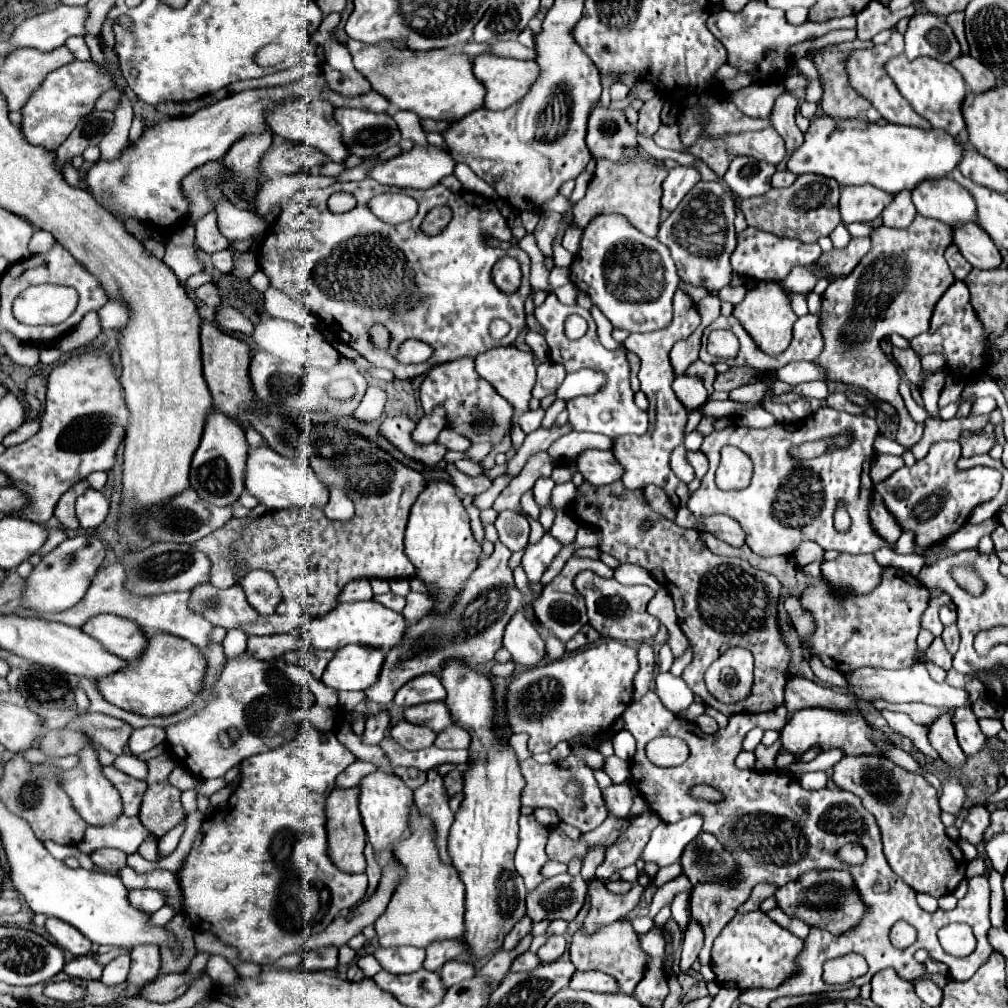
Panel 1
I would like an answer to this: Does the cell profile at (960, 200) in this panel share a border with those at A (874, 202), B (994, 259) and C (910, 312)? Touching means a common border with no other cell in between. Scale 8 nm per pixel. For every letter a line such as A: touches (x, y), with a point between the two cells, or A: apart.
A: apart
B: touches (963, 221)
C: touches (934, 218)

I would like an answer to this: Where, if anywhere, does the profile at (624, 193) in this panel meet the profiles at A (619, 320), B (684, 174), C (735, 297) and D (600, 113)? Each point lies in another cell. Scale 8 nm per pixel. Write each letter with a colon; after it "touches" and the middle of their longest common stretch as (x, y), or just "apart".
A: touches (625, 218)
B: touches (662, 189)
C: apart
D: touches (620, 154)

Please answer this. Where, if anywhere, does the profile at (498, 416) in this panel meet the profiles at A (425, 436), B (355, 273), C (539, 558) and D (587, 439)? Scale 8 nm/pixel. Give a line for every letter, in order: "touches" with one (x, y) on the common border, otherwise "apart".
A: touches (444, 411)
B: touches (448, 360)
C: apart
D: apart

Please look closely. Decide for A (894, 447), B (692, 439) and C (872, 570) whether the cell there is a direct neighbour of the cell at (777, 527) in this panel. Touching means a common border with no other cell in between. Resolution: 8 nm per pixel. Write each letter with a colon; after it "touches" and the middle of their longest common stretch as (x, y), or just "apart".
A: touches (873, 443)
B: touches (701, 443)
C: touches (855, 553)

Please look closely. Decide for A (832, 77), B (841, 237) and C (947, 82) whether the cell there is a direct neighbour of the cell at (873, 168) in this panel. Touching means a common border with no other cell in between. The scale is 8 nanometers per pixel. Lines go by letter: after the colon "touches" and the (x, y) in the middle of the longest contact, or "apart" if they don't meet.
A: touches (840, 118)
B: apart
C: touches (944, 131)

